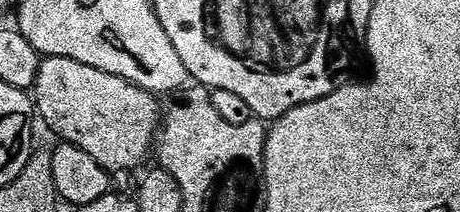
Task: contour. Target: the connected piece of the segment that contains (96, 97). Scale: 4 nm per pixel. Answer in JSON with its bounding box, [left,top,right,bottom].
[34,56,162,173]

